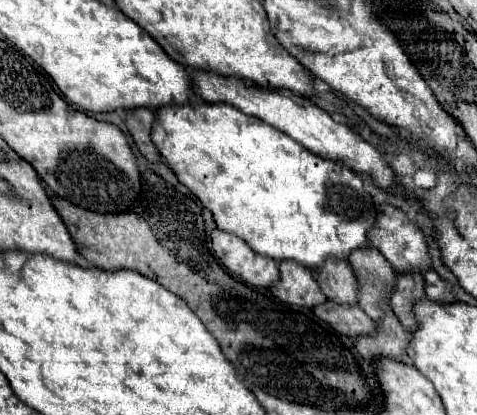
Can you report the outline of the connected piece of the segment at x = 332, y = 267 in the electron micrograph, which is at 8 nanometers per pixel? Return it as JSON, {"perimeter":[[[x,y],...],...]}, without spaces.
{"perimeter":[[[328,259],[326,265],[322,265],[322,271],[316,271],[316,279],[326,299],[348,305],[358,303],[358,283],[348,263]]]}

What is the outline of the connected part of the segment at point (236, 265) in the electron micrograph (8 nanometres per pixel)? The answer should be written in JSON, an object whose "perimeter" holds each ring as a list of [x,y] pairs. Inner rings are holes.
{"perimeter":[[[220,229],[212,231],[212,249],[216,257],[246,283],[256,287],[268,287],[278,281],[278,263],[270,257],[258,255],[248,247],[248,243],[234,233],[224,233]]]}

